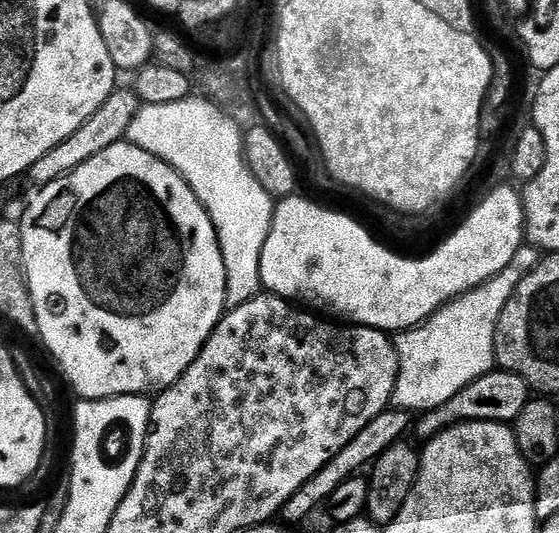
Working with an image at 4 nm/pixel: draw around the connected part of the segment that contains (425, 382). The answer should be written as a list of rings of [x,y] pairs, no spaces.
[[[524,244],[516,256],[512,256],[508,268],[501,270],[496,277],[447,302],[422,325],[397,335],[399,367],[393,401],[397,409],[411,412],[434,410],[452,400],[452,396],[472,384],[472,380],[495,369],[494,337],[500,316],[524,276],[535,270],[539,261],[539,247]]]

